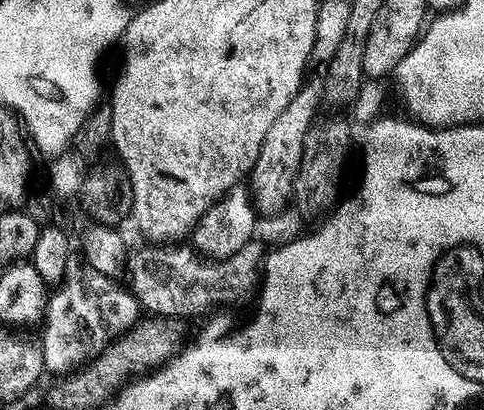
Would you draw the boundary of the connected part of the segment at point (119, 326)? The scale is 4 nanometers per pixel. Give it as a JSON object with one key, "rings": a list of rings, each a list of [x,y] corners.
{"rings":[[[51,292],[44,310],[44,324],[41,326],[43,329],[40,331],[45,372],[50,375],[63,375],[85,365],[119,336],[128,332],[139,320],[140,317],[122,317],[122,313],[110,313],[110,305],[78,313],[78,309],[70,309],[66,293],[62,293],[62,305],[58,305],[58,297]]]}

